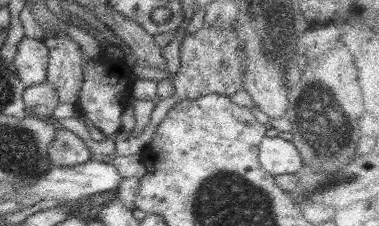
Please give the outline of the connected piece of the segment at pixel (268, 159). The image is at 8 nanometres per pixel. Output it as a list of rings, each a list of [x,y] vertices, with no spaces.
[[[264,137],[260,144],[259,162],[269,174],[293,174],[303,161],[297,147],[281,137]]]

